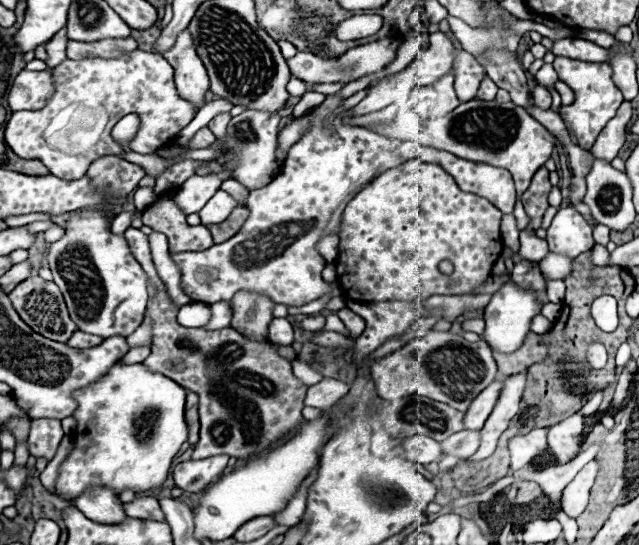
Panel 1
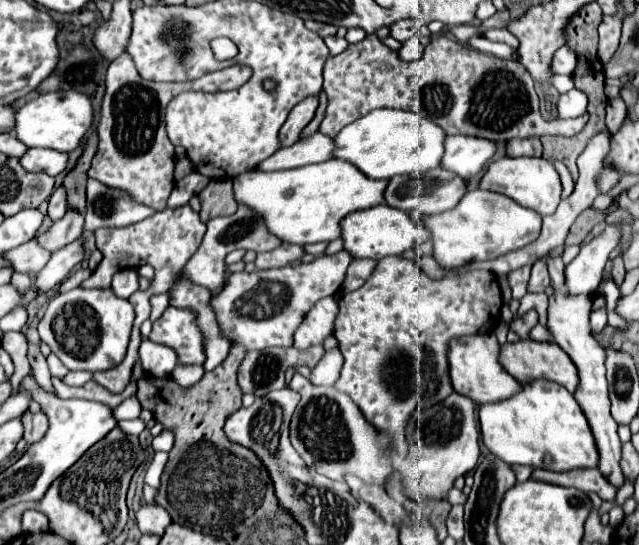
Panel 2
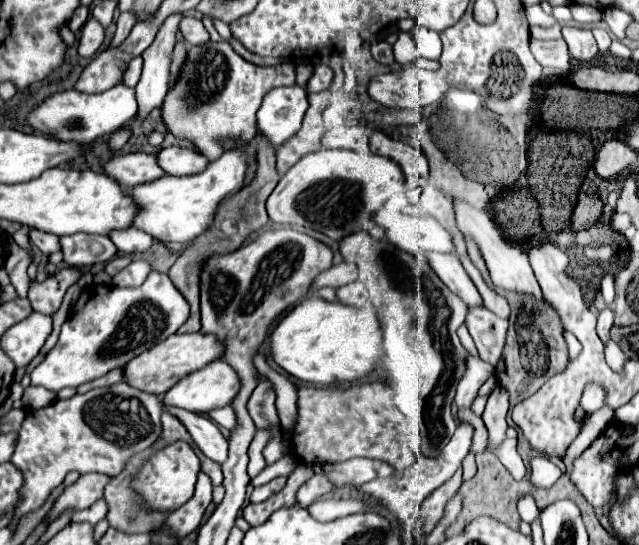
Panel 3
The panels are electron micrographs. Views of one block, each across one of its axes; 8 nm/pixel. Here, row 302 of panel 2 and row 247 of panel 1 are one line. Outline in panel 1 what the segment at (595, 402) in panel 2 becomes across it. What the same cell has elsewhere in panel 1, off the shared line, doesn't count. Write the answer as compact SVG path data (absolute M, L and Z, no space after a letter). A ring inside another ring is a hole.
M572 206L558 210L548 228L546 240L550 244L550 252L562 252L570 258L576 258L594 246L592 228Z

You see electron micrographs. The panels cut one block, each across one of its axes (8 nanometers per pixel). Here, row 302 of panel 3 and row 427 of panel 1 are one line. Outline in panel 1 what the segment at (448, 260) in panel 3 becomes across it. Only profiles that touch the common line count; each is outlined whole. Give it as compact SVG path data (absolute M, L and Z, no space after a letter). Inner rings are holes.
M496 378L494 384L490 384L488 388L484 388L478 398L470 404L466 416L464 416L464 426L468 430L480 430L482 424L488 420L490 412L494 410L494 404L500 396L500 390L502 390L502 380Z

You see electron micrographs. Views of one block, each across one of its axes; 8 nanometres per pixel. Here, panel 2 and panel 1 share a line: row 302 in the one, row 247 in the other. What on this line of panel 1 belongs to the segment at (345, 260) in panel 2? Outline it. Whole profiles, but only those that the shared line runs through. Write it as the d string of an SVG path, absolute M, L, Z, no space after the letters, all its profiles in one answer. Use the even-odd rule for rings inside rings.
M326 96L316 110L312 130L290 146L280 174L266 188L248 194L246 208L250 210L250 218L244 222L242 232L204 252L170 252L182 272L180 286L194 302L226 302L232 308L230 300L234 294L248 290L270 296L274 304L304 306L330 292L330 284L322 280L326 262L316 252L316 242L326 234L338 234L346 204L374 176L406 160L424 156L424 148L414 142L386 138L362 126L344 126L342 122L350 118L346 112L332 124L336 134L328 136L322 120L340 104L340 98Z

